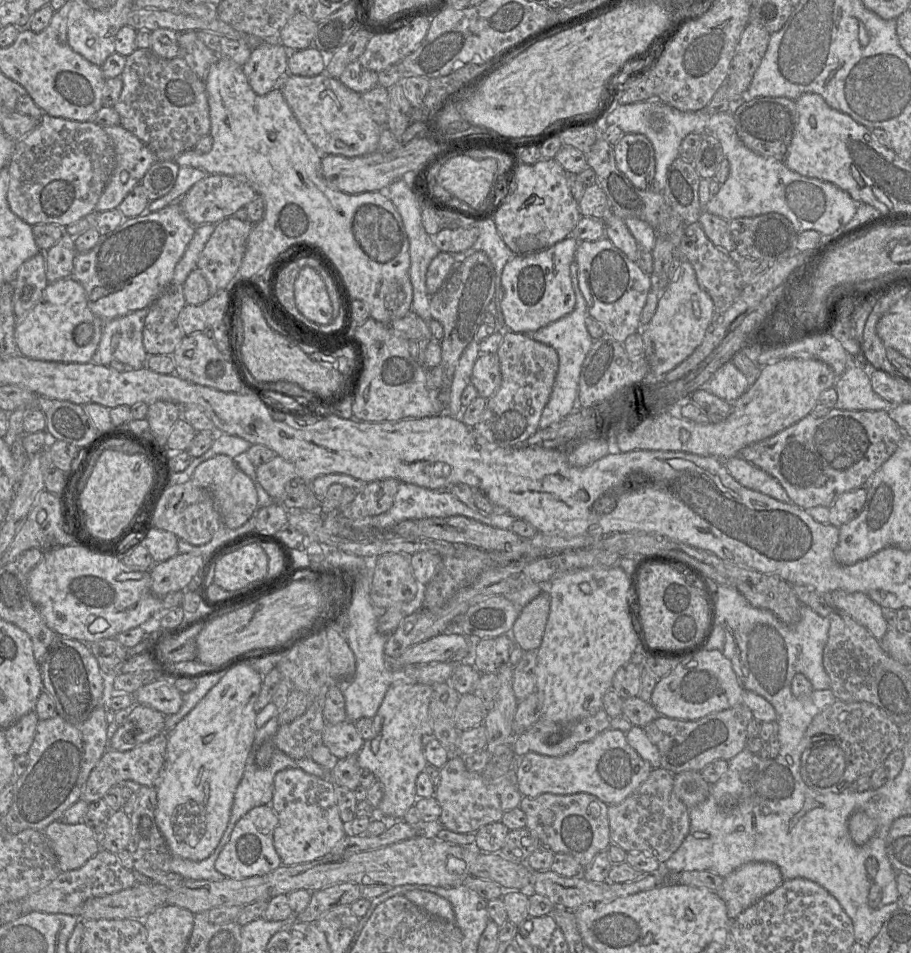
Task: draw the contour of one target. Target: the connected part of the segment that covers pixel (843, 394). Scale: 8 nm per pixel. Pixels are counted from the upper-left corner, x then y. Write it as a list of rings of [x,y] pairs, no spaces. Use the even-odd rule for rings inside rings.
[[[863,354],[860,361],[851,358],[851,365],[838,377],[835,385],[838,399],[834,408],[849,411],[890,412],[890,404],[874,392],[870,380],[870,370],[863,365]]]

